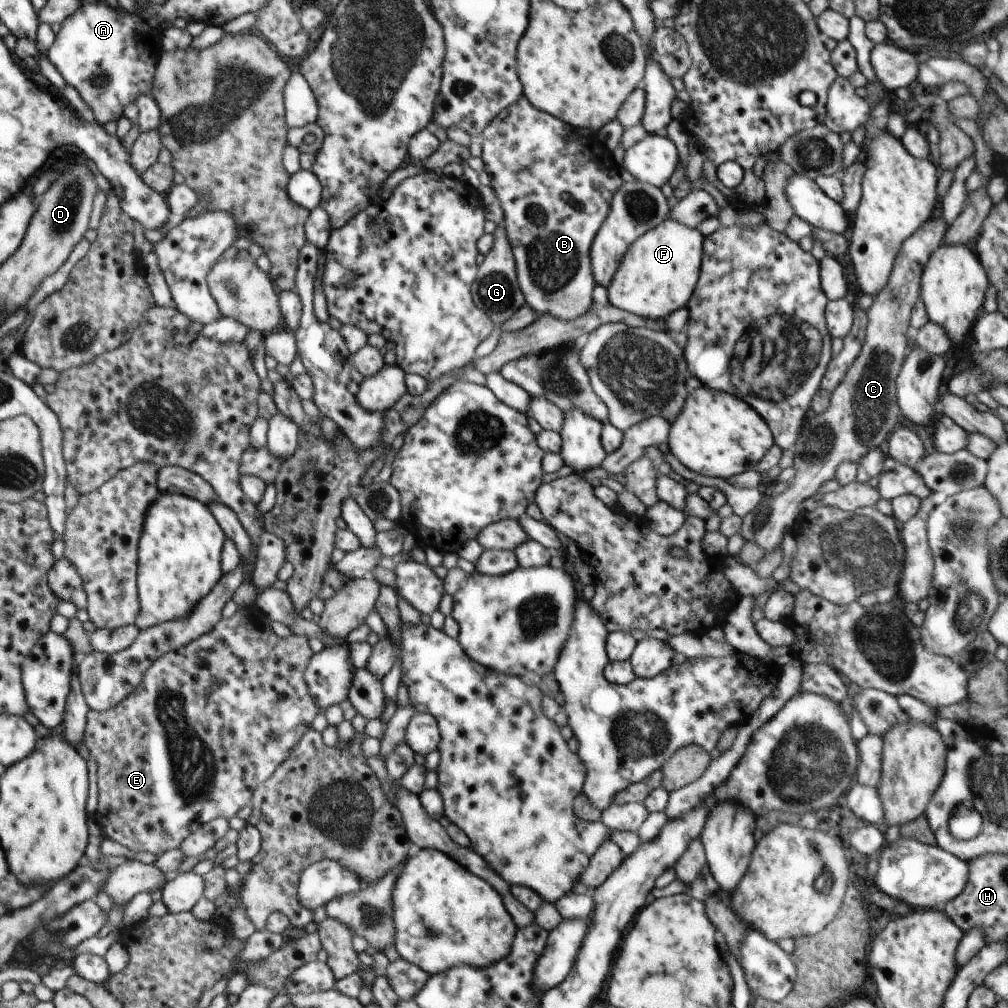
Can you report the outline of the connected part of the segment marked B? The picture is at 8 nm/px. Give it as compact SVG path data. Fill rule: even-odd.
M524 94L513 105L507 106L502 113L498 113L481 133L482 138L485 138L483 144L481 144L481 158L485 164L484 170L489 174L491 186L495 190L497 198L500 200L500 206L503 208L505 231L511 242L515 258L515 271L517 272L519 287L525 296L526 304L534 309L536 319L542 315L549 314L565 321L571 321L572 319L586 314L593 306L592 290L597 284L593 277L590 249L598 229L608 216L614 193L623 185L624 181L620 177L622 167L614 161L612 151L597 138L584 138L579 132L579 129L574 128L571 124L565 123L563 120L552 116L550 113L538 110L535 106L532 106L532 103Z

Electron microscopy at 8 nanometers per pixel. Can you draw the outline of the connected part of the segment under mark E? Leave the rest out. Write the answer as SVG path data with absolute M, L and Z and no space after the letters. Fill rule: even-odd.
M237 607L236 614L230 618L220 619L206 634L195 638L192 642L165 654L154 661L143 680L124 700L114 708L105 711L90 709L87 712L87 725L85 728L84 744L91 752L94 760L99 764L99 801L94 804L94 819L101 826L104 834L121 845L128 847L134 854L137 852L151 852L161 855L169 850L177 849L182 841L196 832L203 824L218 817L226 820L236 816L238 810L250 803L253 792L257 786L266 782L274 774L301 741L320 707L316 699L309 693L305 681L305 670L313 655L308 638L290 635L281 638L270 628L270 621L254 620L245 607Z

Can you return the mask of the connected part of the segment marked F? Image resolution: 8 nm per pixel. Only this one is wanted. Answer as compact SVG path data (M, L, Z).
M668 216L630 245L607 288L609 302L651 319L667 317L687 306L699 279L704 239L697 227L686 226Z

